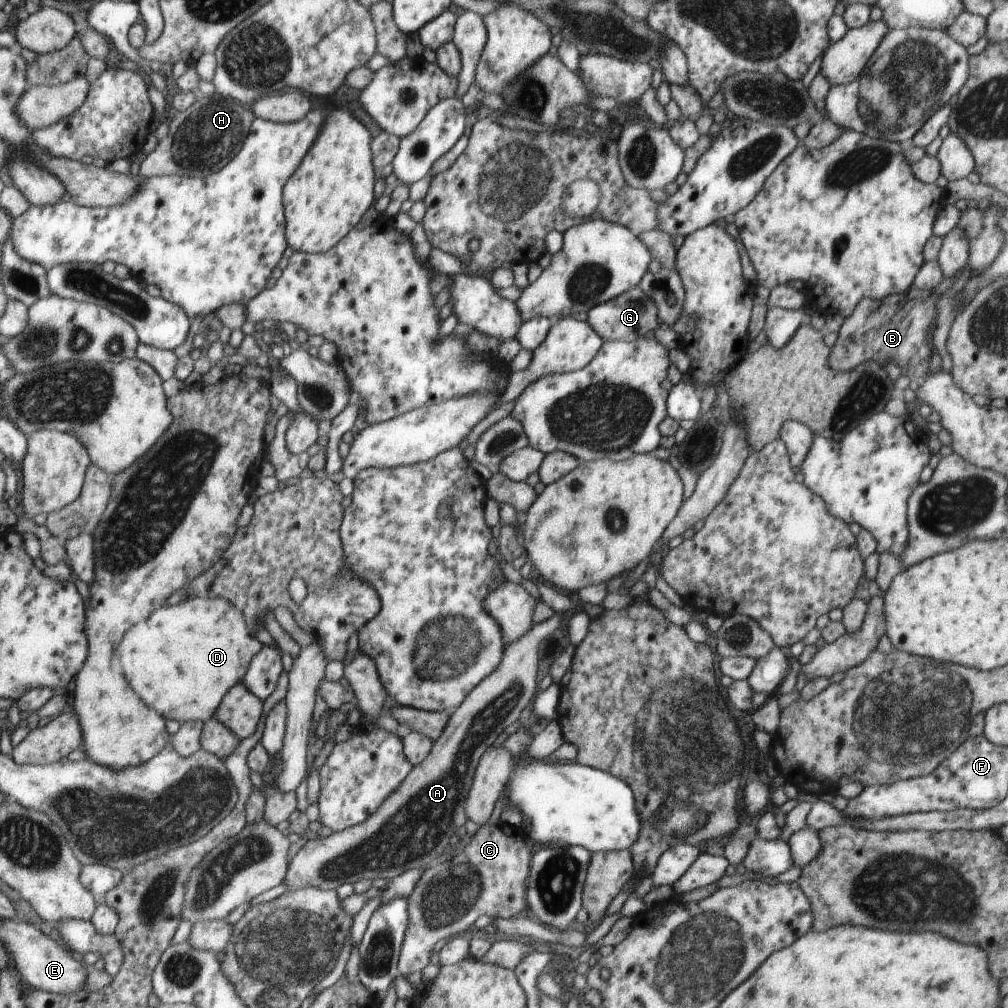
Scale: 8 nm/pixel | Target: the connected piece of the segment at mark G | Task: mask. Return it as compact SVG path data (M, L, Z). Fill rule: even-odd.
M639 286L630 288L624 294L608 300L587 311L588 324L598 333L603 341L627 339L632 342L660 326L658 308L654 300L648 298Z

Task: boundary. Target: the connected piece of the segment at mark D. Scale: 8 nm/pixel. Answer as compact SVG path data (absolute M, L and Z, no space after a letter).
M190 598L176 606L156 610L146 622L134 626L134 630L126 634L126 642L122 642L122 666L126 678L134 682L134 690L138 690L159 715L179 723L198 720L205 723L214 717L229 690L243 682L253 657L260 650L262 645L248 626L244 612L234 608L226 598Z

